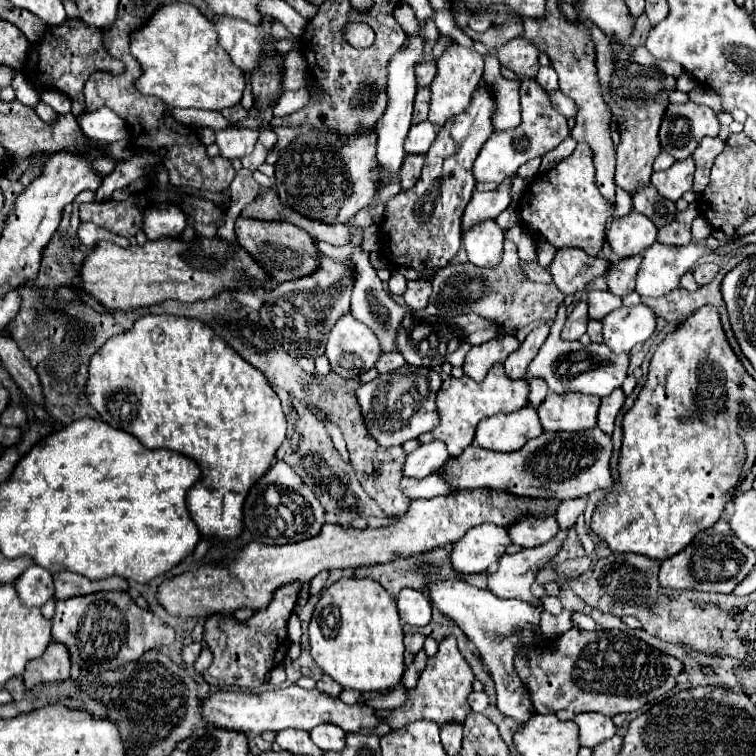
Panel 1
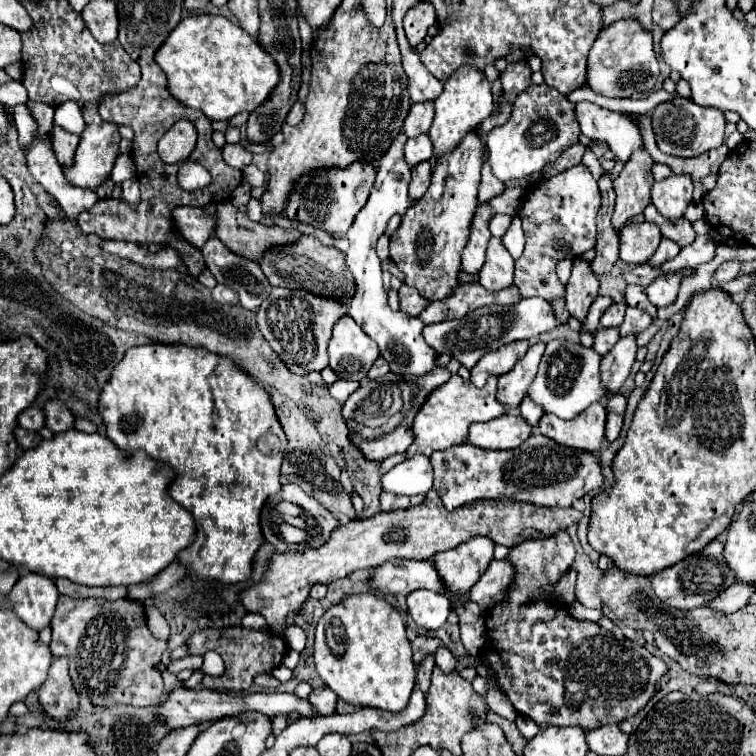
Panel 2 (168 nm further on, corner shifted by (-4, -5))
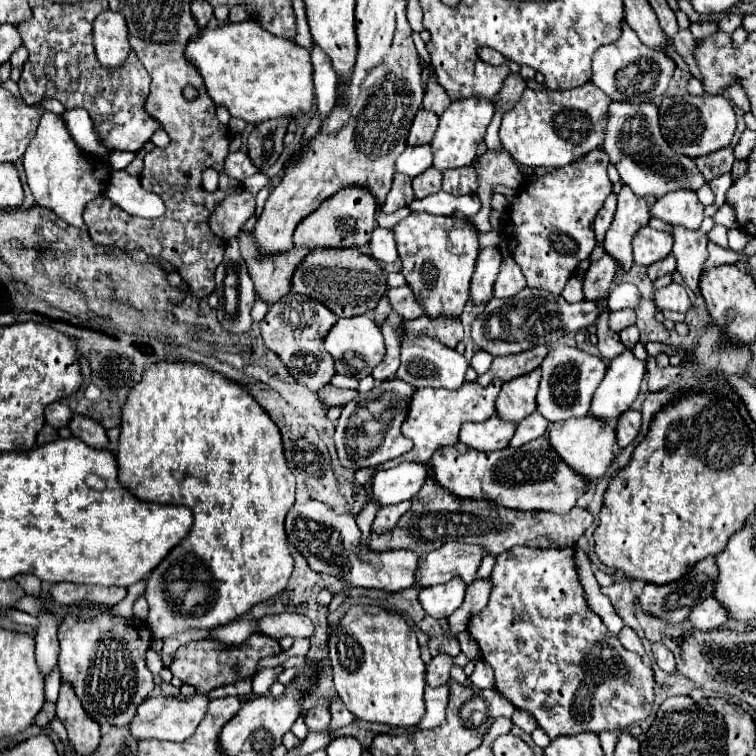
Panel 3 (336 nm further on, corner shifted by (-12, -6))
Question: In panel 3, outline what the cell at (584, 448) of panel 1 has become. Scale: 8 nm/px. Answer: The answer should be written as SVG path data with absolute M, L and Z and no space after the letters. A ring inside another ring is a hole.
M544 436L520 448L508 446L496 452L466 448L466 444L462 442L454 446L442 446L434 452L430 466L434 470L434 480L454 496L472 500L486 498L514 510L548 510L566 514L590 488L590 482L576 470L568 468L568 464L560 460L556 450Z

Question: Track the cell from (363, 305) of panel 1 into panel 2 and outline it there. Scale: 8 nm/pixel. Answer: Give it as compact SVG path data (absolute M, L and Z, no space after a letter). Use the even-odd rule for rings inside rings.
M402 133L396 137L392 147L386 151L384 159L378 161L378 173L376 173L372 193L368 197L368 203L356 215L356 221L348 231L350 249L346 251L346 263L348 263L350 273L356 279L356 295L350 301L348 313L378 343L380 355L388 361L392 373L420 377L438 367L436 351L432 351L432 347L428 347L428 343L424 341L424 337L422 337L424 323L418 317L410 317L402 311L392 311L388 307L388 297L386 297L386 291L382 289L380 259L376 255L376 241L384 233L388 219L394 213L406 213L406 209L410 205L410 197L408 197L410 167L404 161L404 151L402 151L404 143L406 143L406 137Z

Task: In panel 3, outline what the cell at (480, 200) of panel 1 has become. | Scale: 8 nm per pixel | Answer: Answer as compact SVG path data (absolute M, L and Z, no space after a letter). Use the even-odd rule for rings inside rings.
M496 246L480 250L476 268L474 268L474 276L472 276L472 286L470 286L470 292L472 292L472 298L476 304L488 302L492 298L492 286L498 276L500 262L502 262L502 256Z

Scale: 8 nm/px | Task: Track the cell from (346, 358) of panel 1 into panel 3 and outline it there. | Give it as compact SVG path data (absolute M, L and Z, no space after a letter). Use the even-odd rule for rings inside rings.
M368 314L352 316L352 318L338 318L332 332L328 332L326 336L326 350L334 356L336 372L344 376L352 376L356 380L370 376L372 370L384 360L384 354L386 354L382 332L372 320L372 316Z

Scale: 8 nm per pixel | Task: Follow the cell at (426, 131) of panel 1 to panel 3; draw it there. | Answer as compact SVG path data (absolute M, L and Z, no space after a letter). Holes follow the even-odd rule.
M406 146L406 150L396 160L396 170L414 178L432 166L432 148L424 146Z

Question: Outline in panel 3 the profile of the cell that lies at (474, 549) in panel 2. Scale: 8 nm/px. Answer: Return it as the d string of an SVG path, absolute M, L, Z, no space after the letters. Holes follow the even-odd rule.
M446 542L436 552L428 552L428 556L420 558L420 572L416 574L416 588L446 584L452 578L464 580L464 584L472 584L476 580L478 568L486 556L486 548Z

